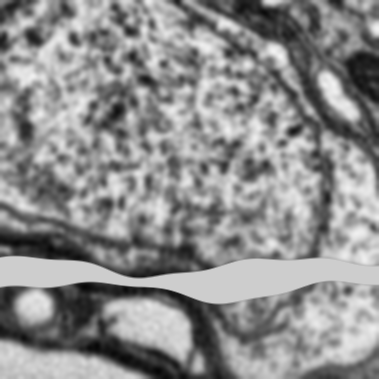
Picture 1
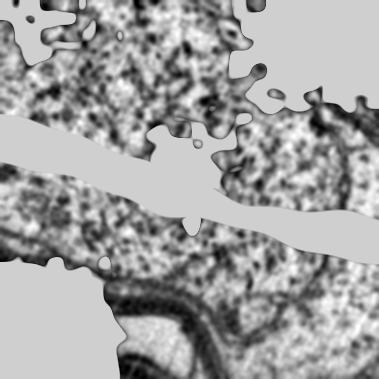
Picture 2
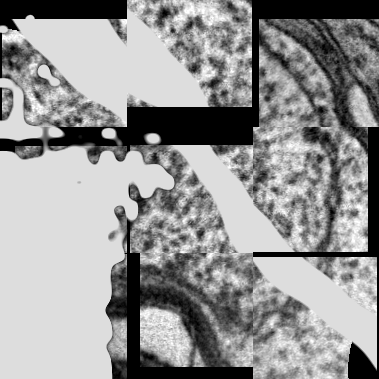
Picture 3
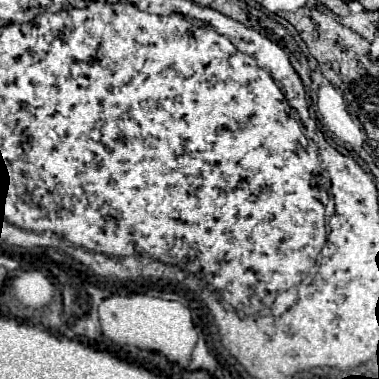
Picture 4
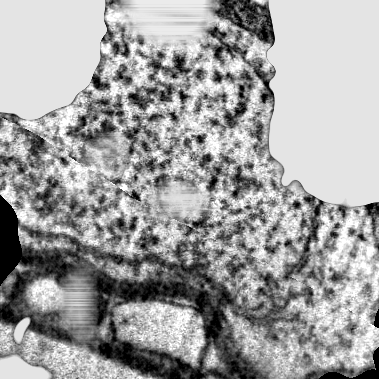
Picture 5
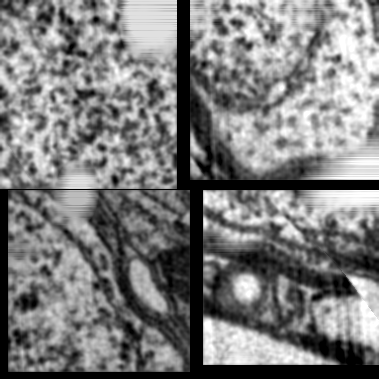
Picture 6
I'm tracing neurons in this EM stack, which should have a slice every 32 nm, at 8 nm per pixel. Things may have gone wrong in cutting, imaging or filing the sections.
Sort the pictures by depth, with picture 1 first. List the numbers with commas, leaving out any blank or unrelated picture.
1, 5, 4, 6, 3, 2

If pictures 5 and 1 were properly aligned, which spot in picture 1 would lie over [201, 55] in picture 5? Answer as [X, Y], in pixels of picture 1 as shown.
[213, 54]

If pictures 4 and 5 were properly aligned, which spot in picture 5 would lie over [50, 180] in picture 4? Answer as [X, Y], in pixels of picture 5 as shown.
[62, 186]

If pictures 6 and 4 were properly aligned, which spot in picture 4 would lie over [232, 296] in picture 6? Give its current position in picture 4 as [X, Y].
[19, 300]

